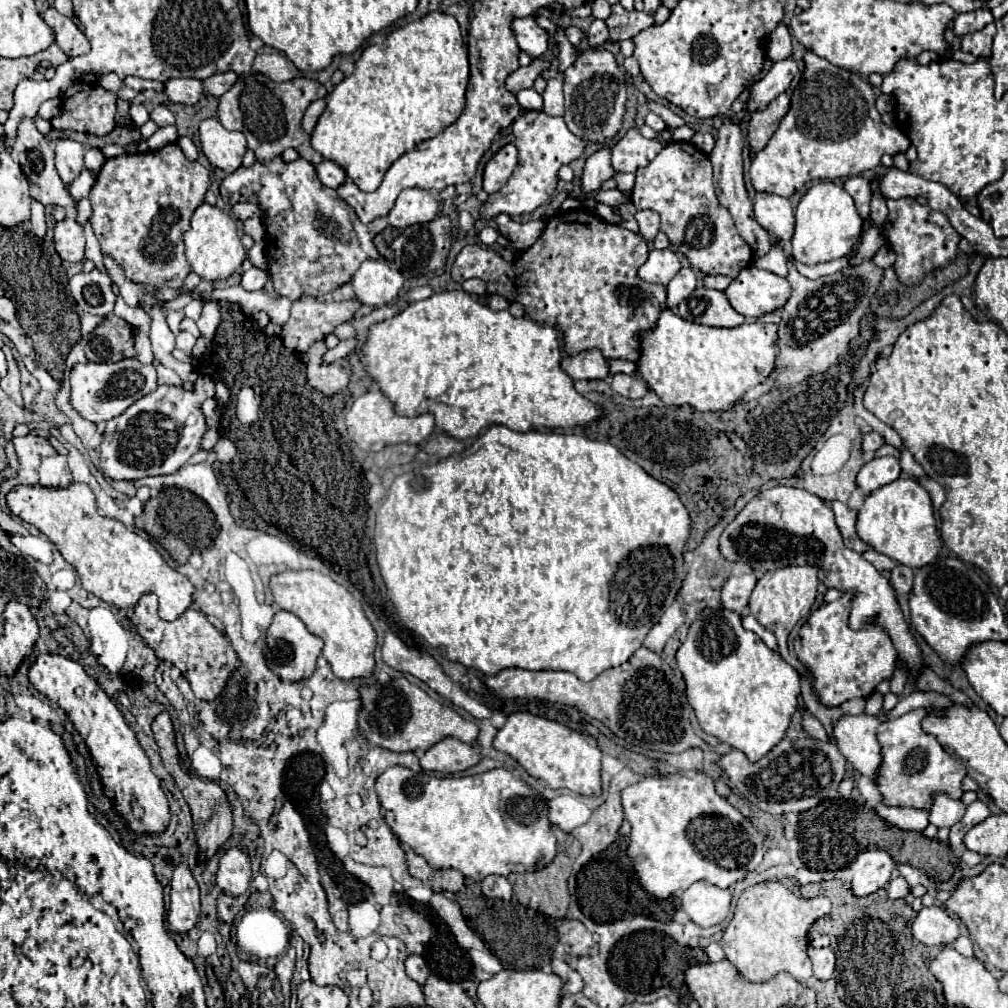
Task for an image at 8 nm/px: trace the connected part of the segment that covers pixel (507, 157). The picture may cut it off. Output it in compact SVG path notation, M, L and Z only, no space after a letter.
M505 144L487 164L483 170L483 190L487 194L497 192L501 186L505 186L505 182L509 180L509 176L513 174L517 166L517 148L513 144Z

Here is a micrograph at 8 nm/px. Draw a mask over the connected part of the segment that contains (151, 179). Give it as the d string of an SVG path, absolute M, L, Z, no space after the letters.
M167 144L155 152L149 150L147 154L123 154L117 158L109 158L97 174L97 182L89 192L89 200L93 206L93 216L89 222L97 240L101 242L103 254L111 256L123 268L125 278L131 282L149 284L155 288L181 288L185 276L191 272L191 266L185 260L183 232L189 230L189 220L195 208L203 202L207 188L207 168L201 166L197 160L187 160L177 144Z

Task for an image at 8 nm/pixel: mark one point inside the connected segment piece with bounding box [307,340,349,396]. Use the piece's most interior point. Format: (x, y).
(330, 379)

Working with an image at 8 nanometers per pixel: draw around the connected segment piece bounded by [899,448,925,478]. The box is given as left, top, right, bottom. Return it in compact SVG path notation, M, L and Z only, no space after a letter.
M901 448L899 450L901 452L901 458L899 458L899 464L901 464L901 470L905 472L905 474L909 474L909 476L917 476L917 478L921 478L921 476L925 476L925 472L921 470L921 466L917 466L917 462L915 462L915 458L905 450L905 448Z

